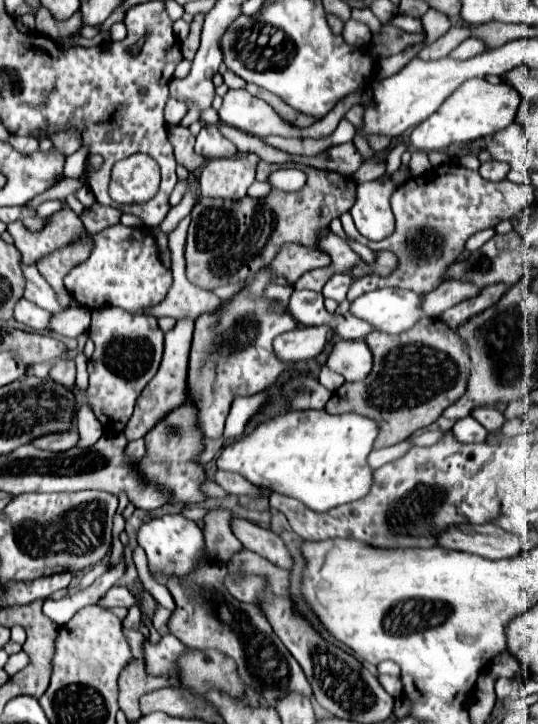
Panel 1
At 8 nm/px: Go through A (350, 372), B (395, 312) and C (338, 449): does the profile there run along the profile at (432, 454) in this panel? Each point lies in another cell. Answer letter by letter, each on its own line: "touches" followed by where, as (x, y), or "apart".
A: apart
B: apart
C: touches (330, 508)

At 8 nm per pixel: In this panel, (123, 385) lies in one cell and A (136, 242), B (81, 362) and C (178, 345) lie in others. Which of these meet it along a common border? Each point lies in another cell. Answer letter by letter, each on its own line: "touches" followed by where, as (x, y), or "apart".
A: touches (119, 308)
B: touches (87, 379)
C: touches (147, 383)

